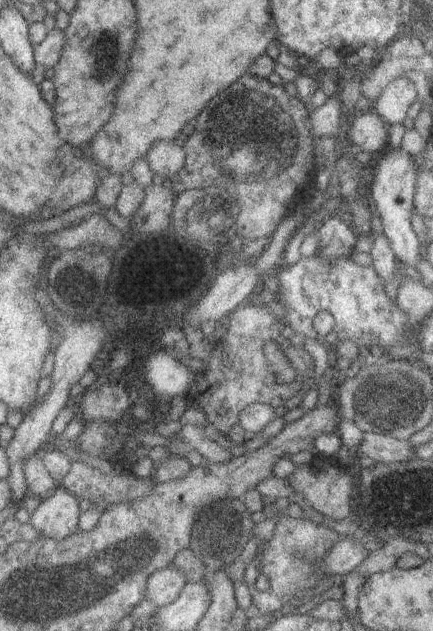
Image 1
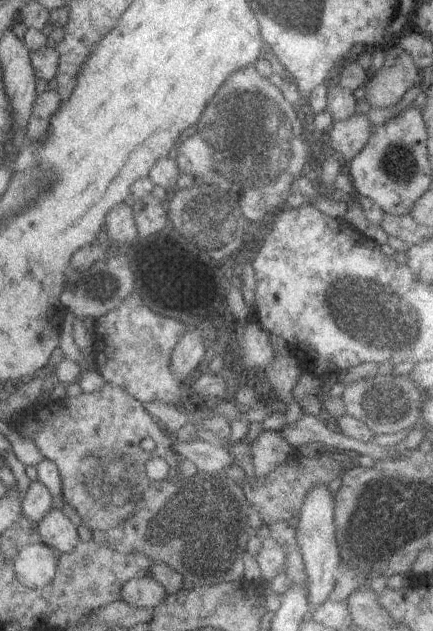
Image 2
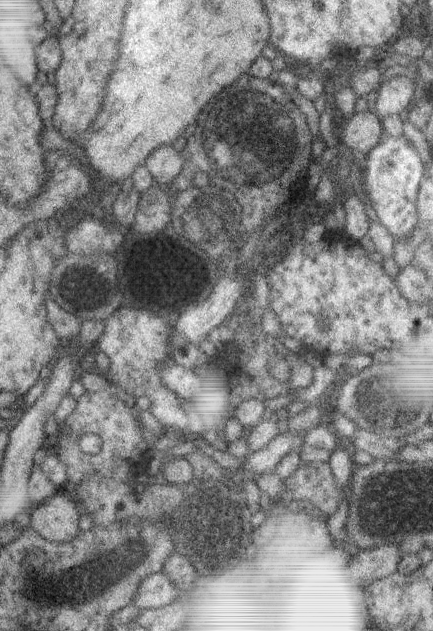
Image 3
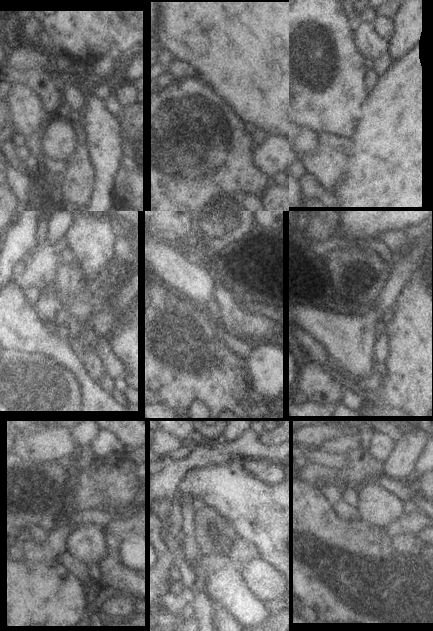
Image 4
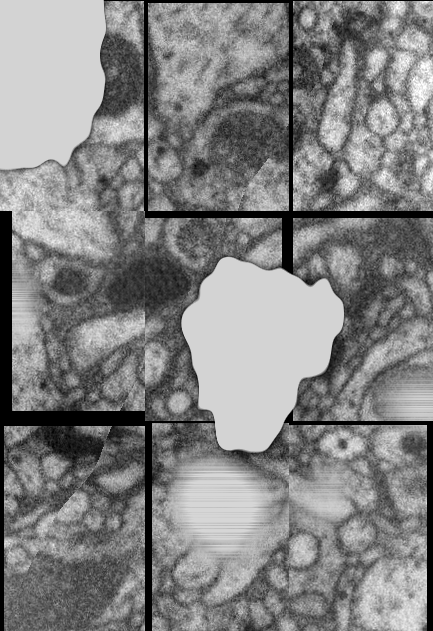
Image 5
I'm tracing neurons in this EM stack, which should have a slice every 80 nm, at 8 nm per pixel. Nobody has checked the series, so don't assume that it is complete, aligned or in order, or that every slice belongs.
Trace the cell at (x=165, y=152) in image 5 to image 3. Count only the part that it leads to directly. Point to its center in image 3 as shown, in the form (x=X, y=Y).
(x=164, y=164)

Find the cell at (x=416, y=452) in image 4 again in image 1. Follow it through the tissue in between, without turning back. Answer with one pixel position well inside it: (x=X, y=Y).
(x=40, y=483)

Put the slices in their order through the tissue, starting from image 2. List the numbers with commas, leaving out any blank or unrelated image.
2, 3, 1, 4, 5

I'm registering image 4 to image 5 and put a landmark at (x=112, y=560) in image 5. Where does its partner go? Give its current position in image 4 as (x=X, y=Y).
(x=333, y=558)

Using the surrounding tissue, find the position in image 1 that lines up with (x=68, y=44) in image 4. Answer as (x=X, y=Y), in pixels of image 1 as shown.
(x=362, y=34)

